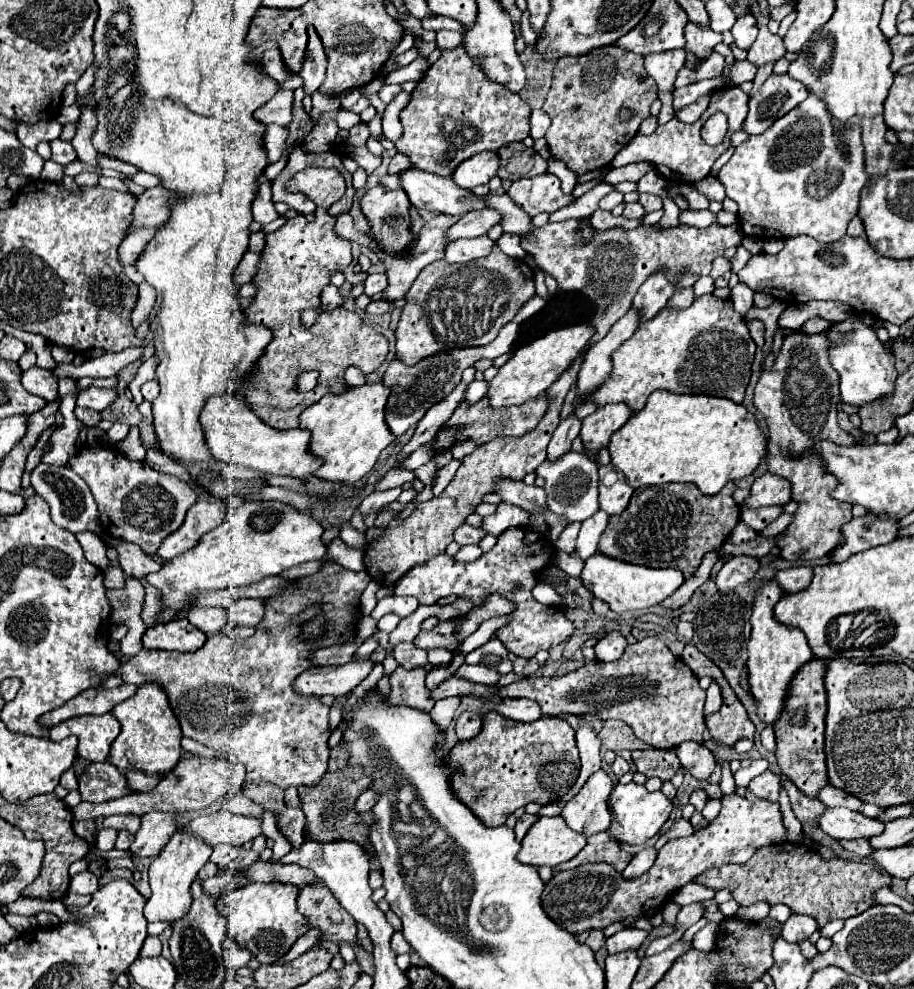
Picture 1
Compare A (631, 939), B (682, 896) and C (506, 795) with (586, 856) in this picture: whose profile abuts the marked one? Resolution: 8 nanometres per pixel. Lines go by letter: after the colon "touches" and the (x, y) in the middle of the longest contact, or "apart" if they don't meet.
A: apart
B: apart
C: apart

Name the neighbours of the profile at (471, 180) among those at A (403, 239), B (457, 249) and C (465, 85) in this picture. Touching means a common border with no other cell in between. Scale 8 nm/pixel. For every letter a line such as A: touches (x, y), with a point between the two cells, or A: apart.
A: apart
B: apart
C: touches (470, 157)

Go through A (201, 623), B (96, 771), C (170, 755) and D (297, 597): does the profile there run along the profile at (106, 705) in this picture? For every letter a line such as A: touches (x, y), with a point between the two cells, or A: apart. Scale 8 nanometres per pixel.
A: apart
B: apart
C: touches (124, 699)
D: touches (128, 683)

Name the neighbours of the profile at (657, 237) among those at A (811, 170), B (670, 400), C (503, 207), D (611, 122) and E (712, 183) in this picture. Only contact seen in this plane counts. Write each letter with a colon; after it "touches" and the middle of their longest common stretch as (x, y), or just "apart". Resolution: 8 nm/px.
A: touches (740, 228)
B: apart
C: touches (529, 234)
D: apart
E: apart

